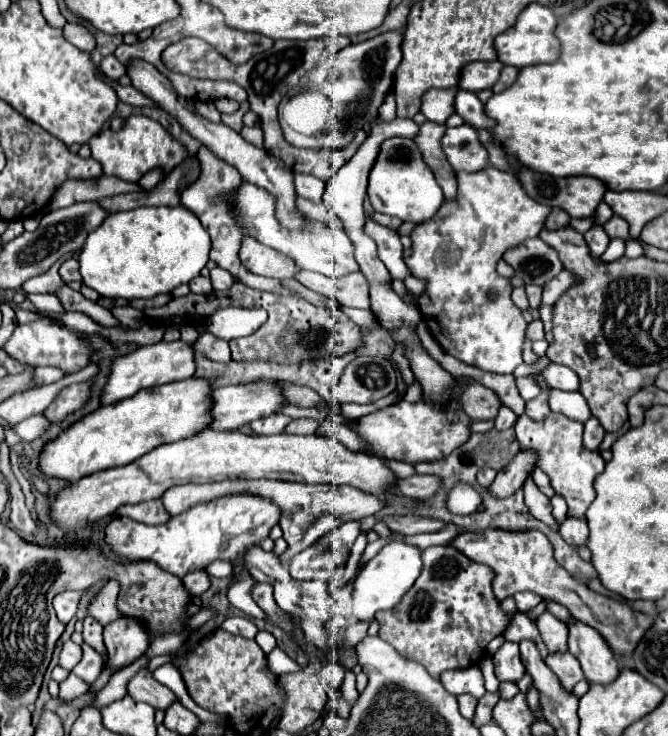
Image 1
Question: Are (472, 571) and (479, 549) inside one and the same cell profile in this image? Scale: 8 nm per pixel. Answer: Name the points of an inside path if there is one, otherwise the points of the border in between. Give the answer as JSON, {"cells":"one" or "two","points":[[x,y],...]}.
{"cells":"two","points":[[450,545],[470,560],[485,564],[494,570],[495,579],[493,579],[492,586],[494,594],[500,602]]}

